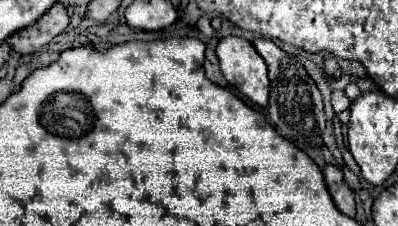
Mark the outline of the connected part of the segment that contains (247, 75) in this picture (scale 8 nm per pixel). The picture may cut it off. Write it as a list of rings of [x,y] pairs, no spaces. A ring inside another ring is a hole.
[[[224,36],[224,38],[220,38],[220,42],[216,46],[216,56],[220,58],[220,68],[222,68],[222,74],[228,80],[228,84],[236,86],[252,102],[266,106],[266,102],[268,102],[268,68],[266,68],[266,62],[262,60],[262,56],[256,52],[256,48],[240,36]]]

